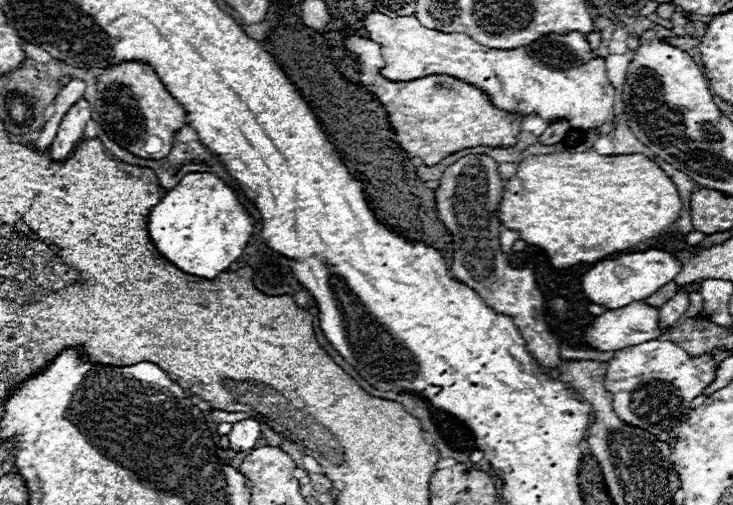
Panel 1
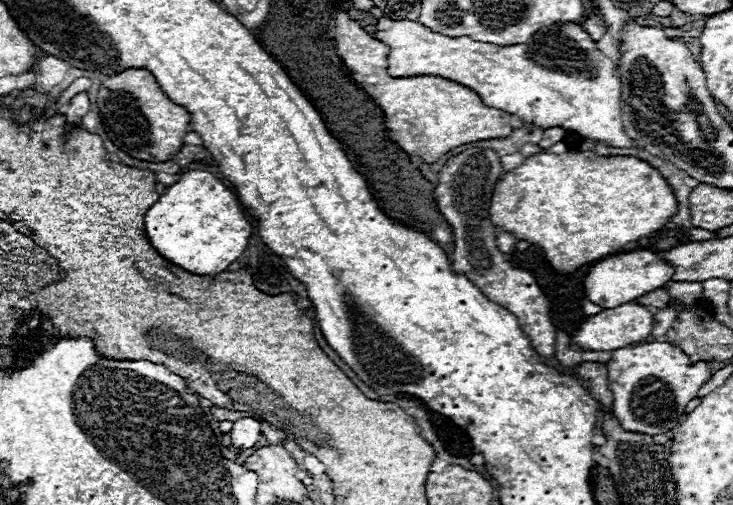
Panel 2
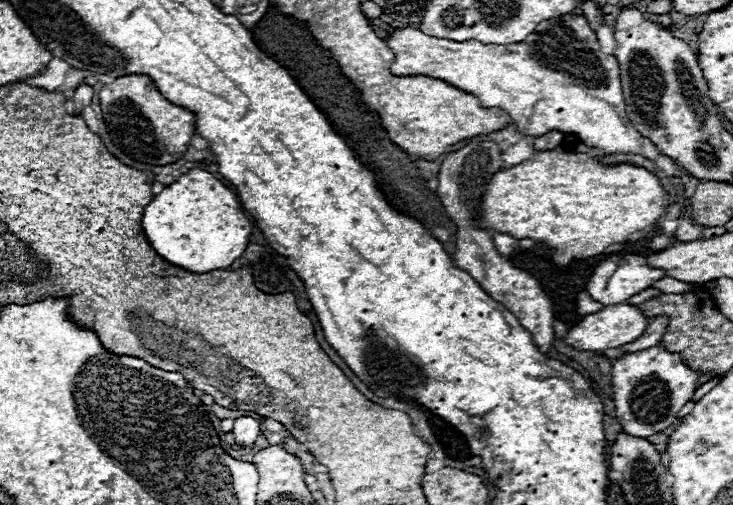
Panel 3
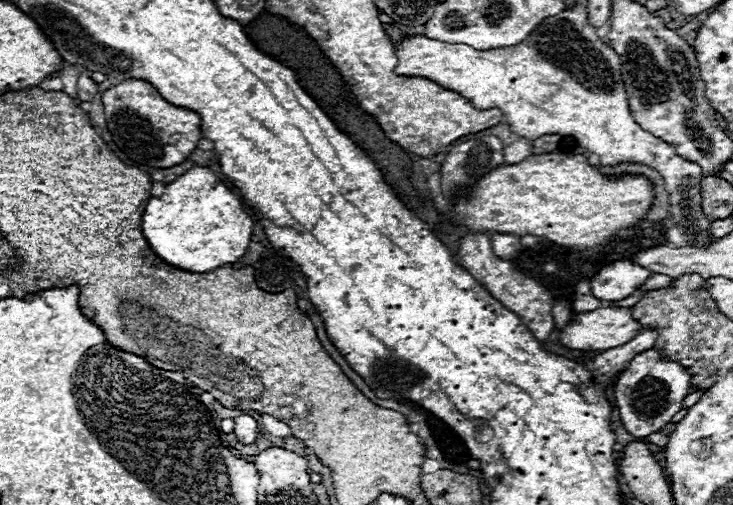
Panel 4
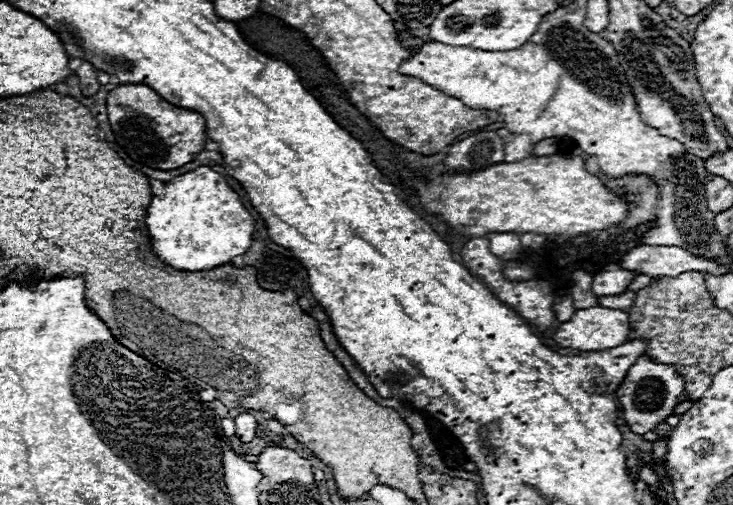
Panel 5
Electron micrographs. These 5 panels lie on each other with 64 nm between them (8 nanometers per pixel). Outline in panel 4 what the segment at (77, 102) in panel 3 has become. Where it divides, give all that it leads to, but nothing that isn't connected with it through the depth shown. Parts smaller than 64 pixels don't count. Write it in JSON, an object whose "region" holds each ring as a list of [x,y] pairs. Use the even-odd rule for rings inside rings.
{"region":[[[82,70],[78,76],[78,102],[90,102],[98,94],[98,84],[88,76],[88,70]]]}

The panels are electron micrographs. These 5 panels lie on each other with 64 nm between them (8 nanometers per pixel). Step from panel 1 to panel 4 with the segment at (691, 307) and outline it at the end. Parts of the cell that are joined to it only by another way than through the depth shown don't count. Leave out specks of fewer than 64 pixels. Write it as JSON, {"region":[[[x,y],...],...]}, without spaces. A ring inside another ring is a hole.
{"region":[[[652,274],[644,280],[644,286],[640,286],[640,290],[652,290],[652,288],[662,288],[664,284],[668,286],[672,282],[670,276],[664,276],[664,274]]]}

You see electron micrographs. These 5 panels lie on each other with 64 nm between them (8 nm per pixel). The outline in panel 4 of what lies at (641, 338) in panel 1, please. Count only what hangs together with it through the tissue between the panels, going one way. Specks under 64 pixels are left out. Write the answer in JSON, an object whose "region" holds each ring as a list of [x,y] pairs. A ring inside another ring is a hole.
{"region":[[[596,308],[590,312],[576,314],[576,318],[560,330],[560,342],[572,350],[586,350],[586,352],[600,350],[602,352],[602,350],[610,350],[610,348],[630,342],[638,332],[640,332],[640,324],[632,318],[630,308]]]}

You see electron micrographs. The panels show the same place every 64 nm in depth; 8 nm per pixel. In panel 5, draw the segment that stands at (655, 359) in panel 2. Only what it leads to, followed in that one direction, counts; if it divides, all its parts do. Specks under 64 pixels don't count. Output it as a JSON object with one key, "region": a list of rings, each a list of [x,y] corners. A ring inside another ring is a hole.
{"region":[[[640,356],[634,366],[630,366],[628,376],[624,378],[620,390],[616,392],[616,398],[622,406],[624,418],[634,434],[646,434],[660,422],[664,422],[676,404],[680,404],[684,394],[684,380],[676,374],[676,368],[672,364],[658,364],[652,362],[648,356]]]}

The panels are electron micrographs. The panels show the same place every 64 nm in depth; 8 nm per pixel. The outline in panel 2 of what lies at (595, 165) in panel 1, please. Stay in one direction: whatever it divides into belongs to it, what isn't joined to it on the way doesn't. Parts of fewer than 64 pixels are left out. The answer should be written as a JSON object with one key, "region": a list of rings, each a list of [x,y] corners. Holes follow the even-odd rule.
{"region":[[[538,152],[496,182],[488,214],[504,232],[510,232],[518,240],[542,246],[548,254],[548,262],[556,270],[572,272],[584,262],[600,260],[614,254],[618,248],[624,248],[624,244],[636,242],[640,236],[658,232],[676,212],[676,204],[678,202],[660,172],[634,156],[604,158],[592,152]]]}

